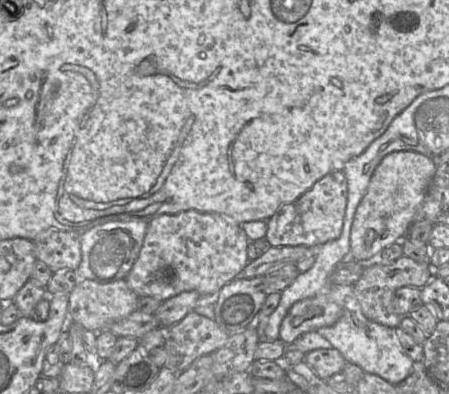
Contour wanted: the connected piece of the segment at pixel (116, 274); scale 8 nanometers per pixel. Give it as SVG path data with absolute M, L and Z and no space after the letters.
M144 219L109 221L81 232L82 260L75 270L79 281L94 280L109 283L125 279L138 258L148 222Z

